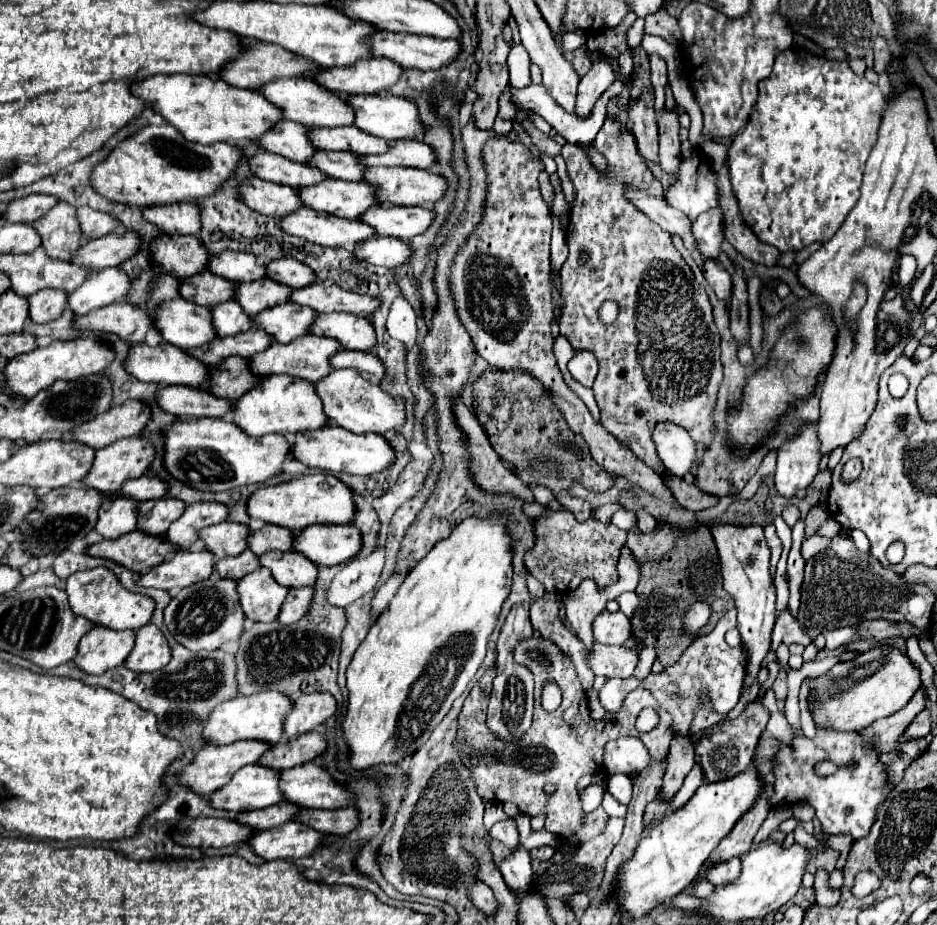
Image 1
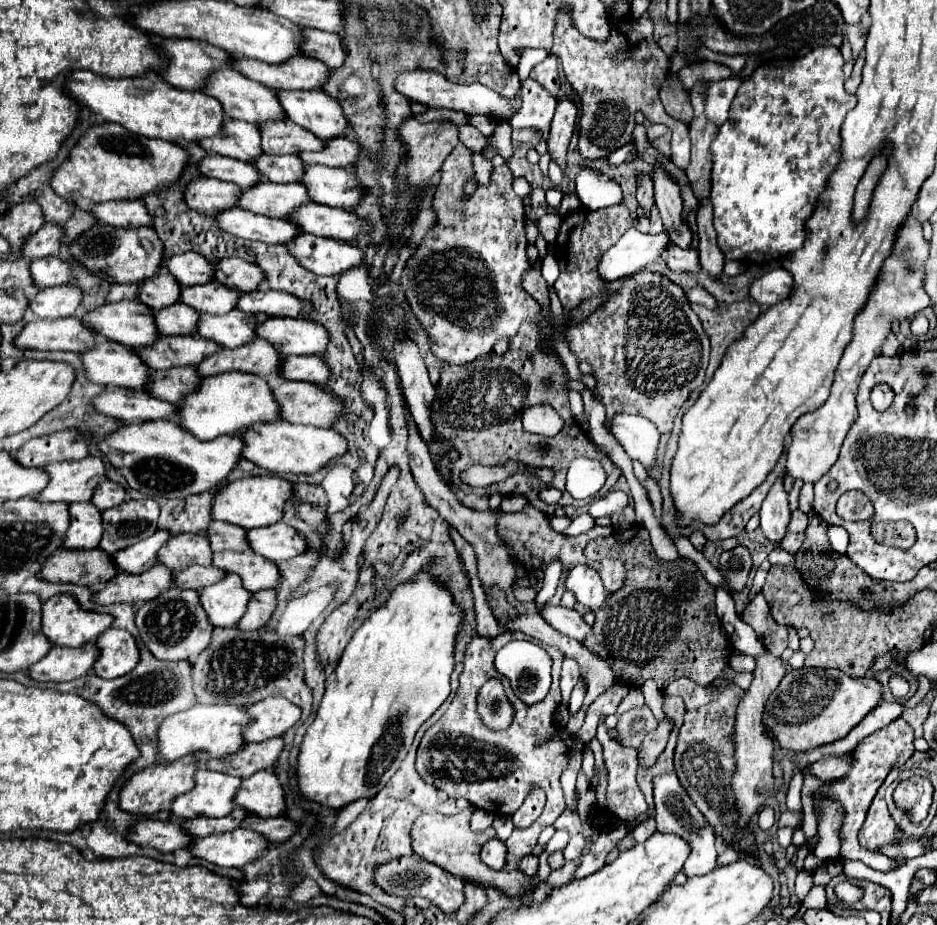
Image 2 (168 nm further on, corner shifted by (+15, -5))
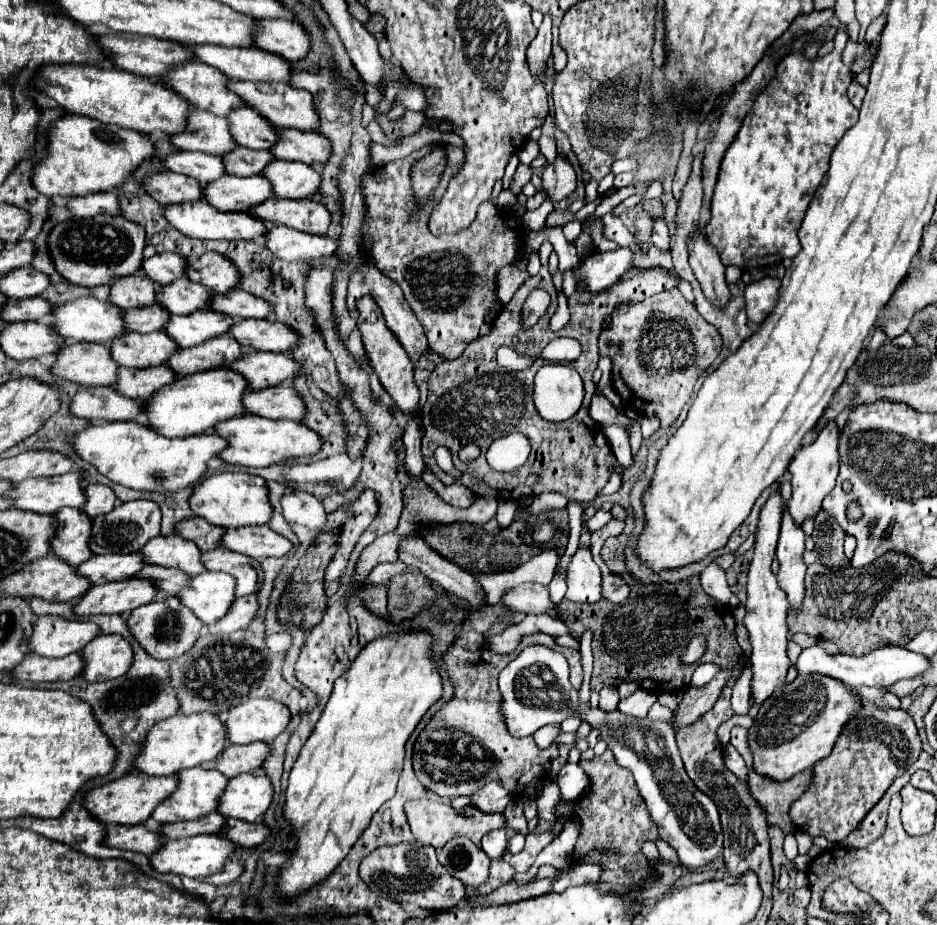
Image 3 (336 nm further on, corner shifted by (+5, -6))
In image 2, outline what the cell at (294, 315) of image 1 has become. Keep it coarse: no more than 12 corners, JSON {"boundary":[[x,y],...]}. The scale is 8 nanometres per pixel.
{"boundary":[[201,315],[201,339],[233,349],[255,339],[257,315]]}

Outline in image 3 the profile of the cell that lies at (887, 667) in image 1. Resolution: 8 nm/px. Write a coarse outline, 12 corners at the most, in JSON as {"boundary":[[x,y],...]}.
{"boundary":[[797,676],[749,728],[755,770],[787,780],[831,754],[859,694]]}

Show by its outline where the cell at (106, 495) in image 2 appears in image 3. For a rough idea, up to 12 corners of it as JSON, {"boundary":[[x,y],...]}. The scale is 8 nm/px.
{"boundary":[[103,484],[85,488],[85,510],[91,518],[103,516],[115,506],[115,492]]}

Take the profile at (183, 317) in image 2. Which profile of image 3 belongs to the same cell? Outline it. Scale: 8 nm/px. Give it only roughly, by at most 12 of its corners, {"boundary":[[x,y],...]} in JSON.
{"boundary":[[159,304],[127,310],[127,330],[157,332],[171,312]]}

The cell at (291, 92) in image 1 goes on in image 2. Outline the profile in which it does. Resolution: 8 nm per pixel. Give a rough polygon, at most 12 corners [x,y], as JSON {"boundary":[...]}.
{"boundary":[[217,69],[201,91],[231,119],[287,119],[275,89]]}

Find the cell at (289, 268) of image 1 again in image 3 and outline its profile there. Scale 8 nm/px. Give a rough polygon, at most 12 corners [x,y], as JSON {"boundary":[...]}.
{"boundary":[[219,252],[191,260],[187,276],[215,294],[235,290],[237,266]]}

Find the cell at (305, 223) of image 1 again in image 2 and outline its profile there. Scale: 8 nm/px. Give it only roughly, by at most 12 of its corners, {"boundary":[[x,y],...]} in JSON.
{"boundary":[[237,207],[217,211],[215,225],[241,239],[289,243],[297,227]]}

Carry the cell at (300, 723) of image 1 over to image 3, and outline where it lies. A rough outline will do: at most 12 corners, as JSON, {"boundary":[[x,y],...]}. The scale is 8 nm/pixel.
{"boundary":[[275,700],[227,712],[231,744],[273,742],[291,722]]}

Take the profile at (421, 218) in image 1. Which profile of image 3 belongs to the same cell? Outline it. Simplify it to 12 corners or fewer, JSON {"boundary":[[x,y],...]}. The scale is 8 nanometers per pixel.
{"boundary":[[267,200],[251,212],[307,234],[327,234],[317,200]]}

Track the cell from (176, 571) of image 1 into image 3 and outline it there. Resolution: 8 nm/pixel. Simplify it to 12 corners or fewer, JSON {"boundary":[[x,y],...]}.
{"boundary":[[131,578],[89,588],[79,616],[129,614],[153,602],[153,580]]}

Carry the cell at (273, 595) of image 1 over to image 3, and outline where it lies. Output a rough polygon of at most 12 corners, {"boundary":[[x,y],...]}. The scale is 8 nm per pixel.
{"boundary":[[201,572],[177,594],[205,624],[235,602],[235,576]]}

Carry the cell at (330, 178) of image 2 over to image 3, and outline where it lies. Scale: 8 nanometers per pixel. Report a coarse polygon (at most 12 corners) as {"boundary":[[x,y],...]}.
{"boundary":[[277,160],[263,176],[279,198],[321,194],[321,172]]}

